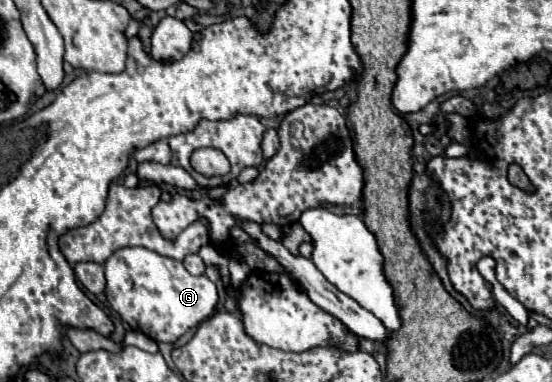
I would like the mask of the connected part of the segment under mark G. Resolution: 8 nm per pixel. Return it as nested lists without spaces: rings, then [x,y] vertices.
[[[145,247],[117,249],[104,263],[105,295],[111,307],[135,331],[149,335],[153,341],[173,343],[191,327],[205,321],[217,305],[215,283],[207,275],[191,275],[181,261],[161,257]]]

